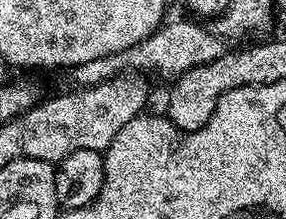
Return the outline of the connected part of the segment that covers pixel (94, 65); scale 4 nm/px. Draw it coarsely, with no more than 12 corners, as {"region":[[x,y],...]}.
{"region":[[194,20],[171,21],[120,53],[70,70],[92,87],[126,69],[166,83],[225,53]]}

